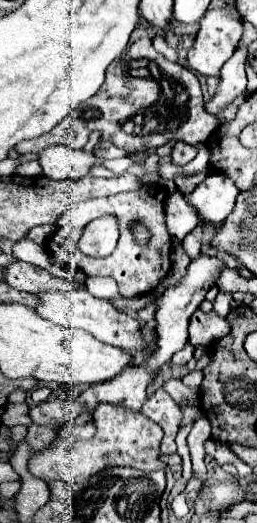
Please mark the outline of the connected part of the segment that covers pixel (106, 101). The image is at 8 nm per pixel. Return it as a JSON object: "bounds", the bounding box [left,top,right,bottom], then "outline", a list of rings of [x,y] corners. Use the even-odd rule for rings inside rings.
{"bounds":[16,28,218,154],"outline":[[[136,28],[122,56],[118,56],[118,60],[108,66],[106,80],[100,90],[90,100],[72,110],[70,116],[66,116],[46,136],[18,144],[16,152],[38,154],[44,148],[56,144],[64,144],[72,150],[82,150],[92,130],[100,130],[108,140],[112,140],[126,152],[144,152],[148,148],[158,148],[166,142],[176,140],[196,146],[200,142],[206,142],[214,128],[218,128],[216,116],[210,116],[202,108],[202,104],[204,100],[196,74],[190,68],[184,68],[178,62],[170,62],[168,58],[158,54],[152,46],[148,30]],[[130,70],[136,70],[136,76],[132,76]],[[126,124],[130,124],[132,134],[126,132]]]}

